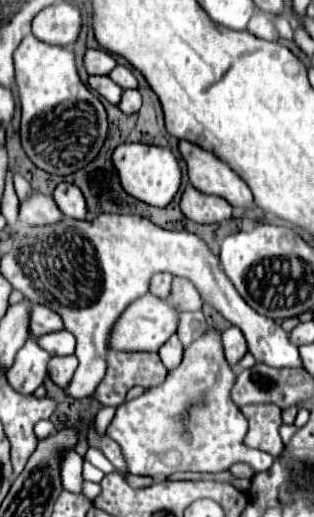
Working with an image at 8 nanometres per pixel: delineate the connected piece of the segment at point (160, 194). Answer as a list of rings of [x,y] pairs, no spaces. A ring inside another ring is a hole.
[[[122,143],[114,149],[112,153],[112,165],[120,177],[120,185],[122,189],[132,195],[138,201],[144,201],[148,205],[154,207],[166,207],[178,187],[180,187],[180,165],[176,155],[166,149],[166,147],[156,147],[156,145],[142,145],[142,143]]]

